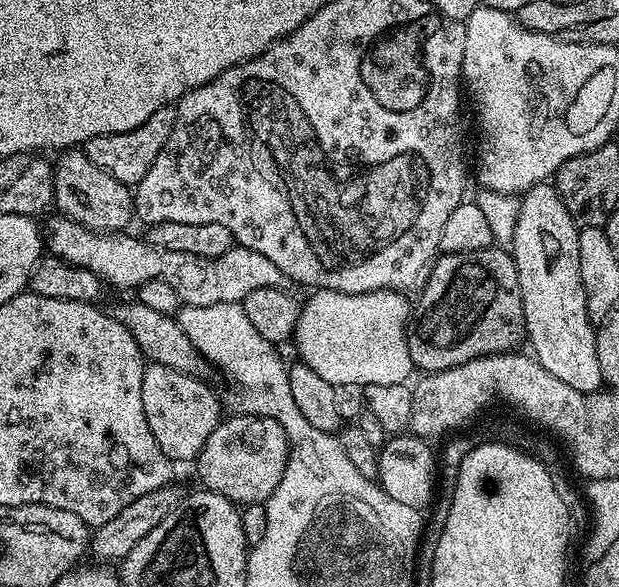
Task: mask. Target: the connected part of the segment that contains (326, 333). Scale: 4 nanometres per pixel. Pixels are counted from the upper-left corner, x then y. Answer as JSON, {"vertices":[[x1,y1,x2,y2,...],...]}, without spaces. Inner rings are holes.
{"vertices":[[315,289,307,302,301,303,298,323,294,329,292,346,298,349,297,357,316,376,328,380,335,388,372,384,400,384,409,379,412,363,406,347,406,328,412,317,412,302,405,293,396,290,373,290,363,294,345,294,339,290]]}

